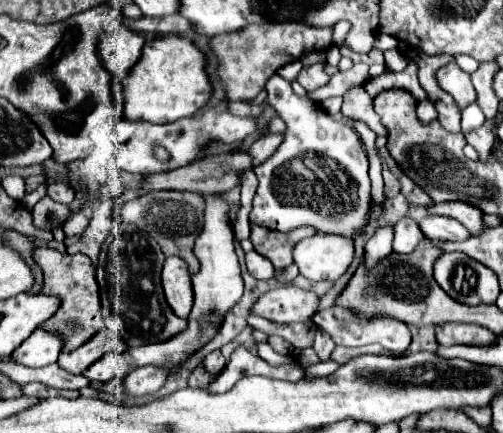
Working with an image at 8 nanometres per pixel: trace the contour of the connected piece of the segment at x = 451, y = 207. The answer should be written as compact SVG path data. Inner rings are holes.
M446 202L446 208L428 206L428 212L430 214L438 214L438 216L454 218L460 224L464 224L472 234L476 234L476 232L480 232L484 228L484 224L482 224L482 216L484 214L480 210L476 210L476 206L466 204L466 202Z

